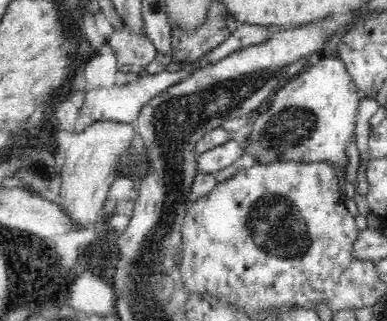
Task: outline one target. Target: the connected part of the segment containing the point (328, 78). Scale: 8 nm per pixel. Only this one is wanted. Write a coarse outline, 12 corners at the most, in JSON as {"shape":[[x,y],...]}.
{"shape":[[342,57],[284,80],[251,123],[260,163],[332,163],[361,101]]}

